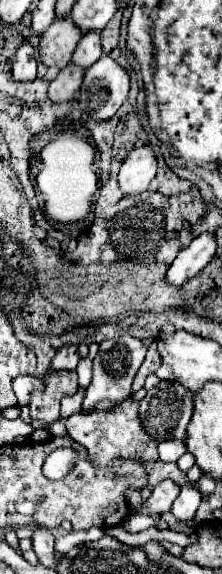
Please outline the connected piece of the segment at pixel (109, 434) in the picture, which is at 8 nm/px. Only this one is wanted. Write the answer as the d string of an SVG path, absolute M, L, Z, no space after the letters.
M126 399L114 413L108 413L108 411L74 413L64 423L66 423L68 435L76 443L84 445L90 451L90 461L94 461L96 465L110 465L110 461L116 461L116 457L122 457L122 459L140 459L146 465L148 485L150 487L158 485L158 481L164 481L164 479L172 479L180 487L188 485L186 473L182 473L176 463L162 463L158 459L158 453L156 453L156 445L158 443L152 437L148 437L146 431L142 429L142 425L140 425L140 419L138 419L138 401Z

